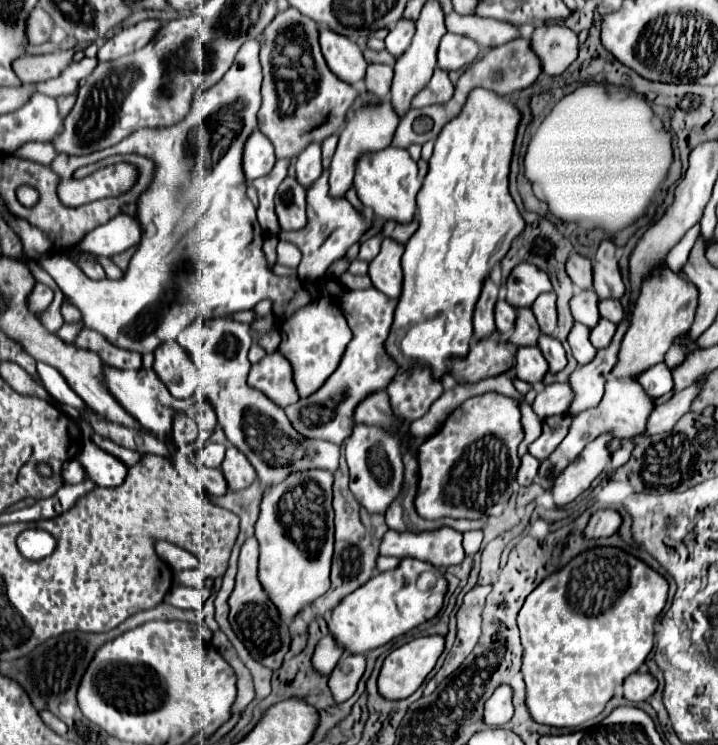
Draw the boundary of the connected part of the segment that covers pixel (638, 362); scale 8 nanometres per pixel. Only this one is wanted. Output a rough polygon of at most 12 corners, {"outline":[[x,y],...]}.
{"outline":[[659,265],[641,285],[617,379],[663,361],[699,289]]}

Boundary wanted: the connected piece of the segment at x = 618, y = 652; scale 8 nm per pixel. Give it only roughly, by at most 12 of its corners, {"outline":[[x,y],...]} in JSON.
{"outline":[[619,547],[517,617],[527,707],[577,727],[643,665],[669,583]]}

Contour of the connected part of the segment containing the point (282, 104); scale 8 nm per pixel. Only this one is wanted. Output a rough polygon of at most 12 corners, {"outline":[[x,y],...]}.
{"outline":[[293,7],[261,39],[259,131],[277,159],[337,133],[359,91]]}

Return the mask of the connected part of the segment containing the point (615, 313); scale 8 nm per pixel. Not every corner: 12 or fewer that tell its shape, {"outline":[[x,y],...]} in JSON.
{"outline":[[615,299],[599,303],[599,313],[611,323],[625,319],[623,305]]}

